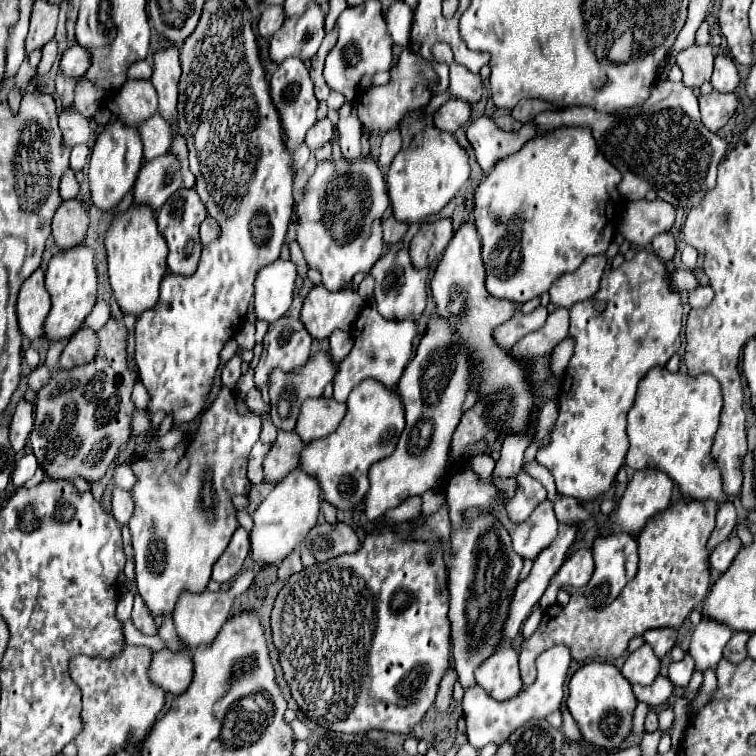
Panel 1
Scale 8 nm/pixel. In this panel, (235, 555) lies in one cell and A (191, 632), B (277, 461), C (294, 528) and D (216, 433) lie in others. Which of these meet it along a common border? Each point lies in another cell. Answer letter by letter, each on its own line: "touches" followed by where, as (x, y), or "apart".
A: touches (234, 577)
B: apart
C: touches (250, 543)
D: touches (222, 553)

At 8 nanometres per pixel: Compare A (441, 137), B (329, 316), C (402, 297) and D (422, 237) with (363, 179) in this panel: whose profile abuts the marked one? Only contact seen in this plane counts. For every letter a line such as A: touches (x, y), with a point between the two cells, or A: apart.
A: touches (386, 189)
B: touches (329, 290)
C: touches (377, 259)
D: apart

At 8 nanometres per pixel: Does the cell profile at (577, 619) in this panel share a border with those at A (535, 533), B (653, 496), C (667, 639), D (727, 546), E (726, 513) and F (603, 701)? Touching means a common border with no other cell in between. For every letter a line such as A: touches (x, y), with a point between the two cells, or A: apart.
A: apart
B: touches (652, 517)
C: touches (659, 627)
D: touches (708, 561)
E: touches (714, 528)
F: touches (598, 659)

